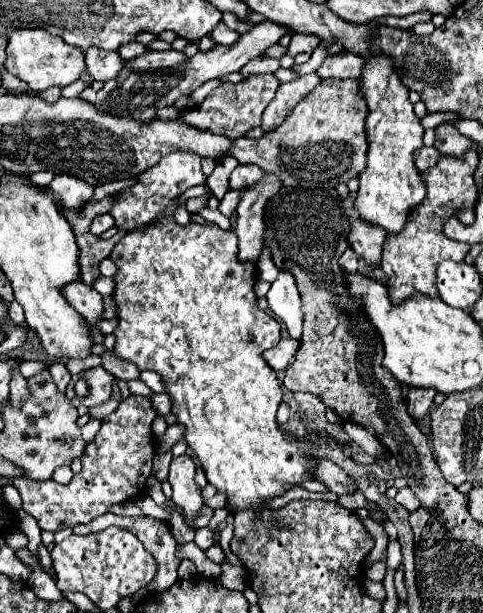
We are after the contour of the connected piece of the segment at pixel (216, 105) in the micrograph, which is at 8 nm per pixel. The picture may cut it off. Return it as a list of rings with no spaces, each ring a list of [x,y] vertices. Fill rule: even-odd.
[[[252,75],[242,83],[222,83],[216,87],[200,107],[196,109],[184,109],[180,119],[184,119],[188,125],[194,125],[196,129],[210,131],[216,135],[226,135],[228,139],[238,139],[246,131],[260,127],[262,113],[268,107],[268,103],[274,99],[278,89],[278,79],[274,75]]]

